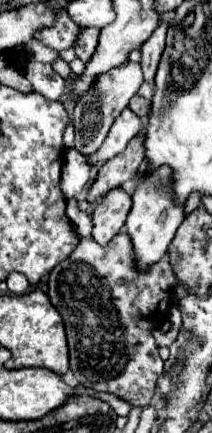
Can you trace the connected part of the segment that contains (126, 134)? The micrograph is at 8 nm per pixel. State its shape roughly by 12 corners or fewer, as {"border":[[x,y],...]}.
{"border":[[125,108],[89,162],[117,156],[141,132],[139,116]]}

